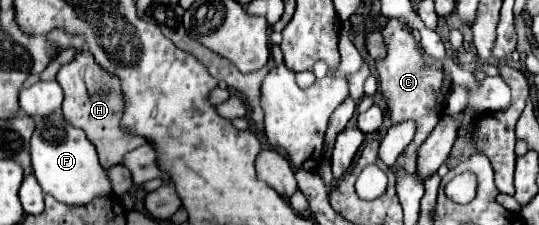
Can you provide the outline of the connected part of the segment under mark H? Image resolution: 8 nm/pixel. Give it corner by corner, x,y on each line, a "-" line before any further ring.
82,51
76,55
74,61
66,63
60,71
56,81
60,83
60,87
64,89
64,103
62,103
62,111
64,111
64,119
74,125
84,129
86,137
90,139
90,143
96,147
98,157
100,157
100,165
114,167
122,161
122,157
140,147
146,145
144,137
138,135
130,135
124,133
120,129
120,117
122,117
122,107
124,107
124,99
122,99
122,91
120,91
120,81
102,71
96,61
92,59
90,51

